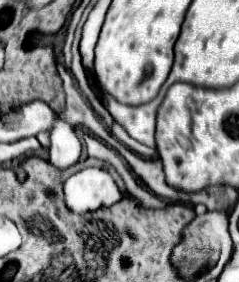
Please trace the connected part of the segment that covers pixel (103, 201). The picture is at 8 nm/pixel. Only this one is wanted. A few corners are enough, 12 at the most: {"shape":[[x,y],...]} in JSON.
{"shape":[[100,168],[68,177],[64,193],[76,213],[110,207],[122,197]]}

